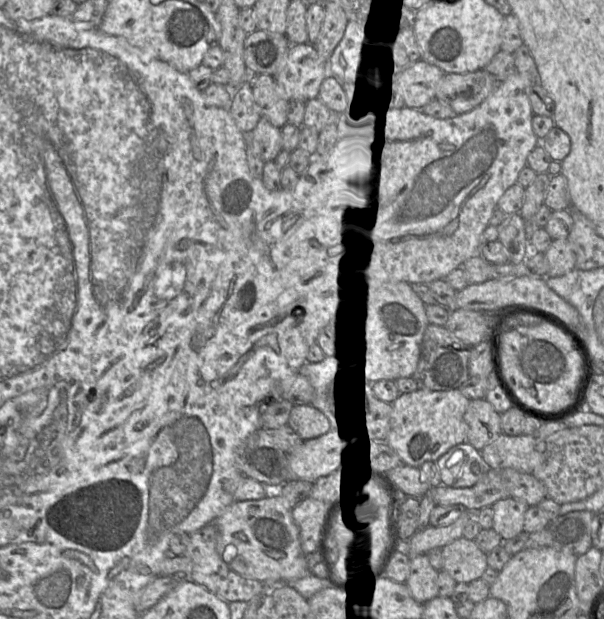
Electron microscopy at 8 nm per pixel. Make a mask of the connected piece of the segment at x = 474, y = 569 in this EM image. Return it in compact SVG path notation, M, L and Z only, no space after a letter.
M460 537L441 548L443 570L457 583L470 583L481 578L488 568L487 554L474 540Z

